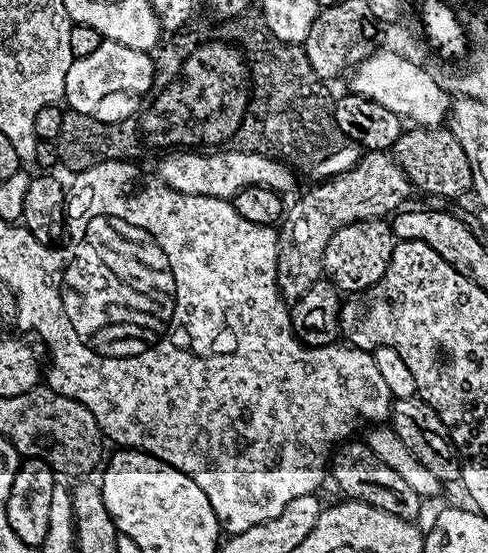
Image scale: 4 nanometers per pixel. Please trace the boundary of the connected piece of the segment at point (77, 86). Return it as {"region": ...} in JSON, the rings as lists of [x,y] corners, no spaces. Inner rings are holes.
{"region":[[[104,39],[97,51],[72,60],[65,75],[65,105],[73,113],[94,114],[97,103],[101,103],[101,99],[105,99],[105,95],[110,95],[112,91],[125,91],[136,95],[150,94],[154,78],[155,57],[148,50],[125,47],[125,43]]]}

